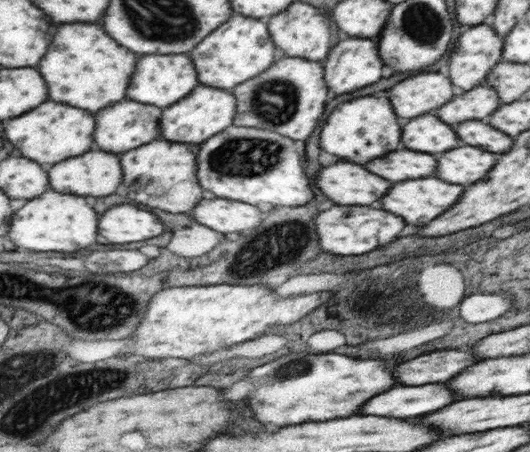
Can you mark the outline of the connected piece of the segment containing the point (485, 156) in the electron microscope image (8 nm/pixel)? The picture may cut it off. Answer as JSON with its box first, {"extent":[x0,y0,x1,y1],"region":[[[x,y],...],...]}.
{"extent":[437,145,497,185],"region":[[[467,145],[443,153],[441,169],[437,171],[437,175],[449,183],[471,185],[485,179],[485,175],[491,171],[491,167],[495,167],[495,163],[497,159],[493,153]]]}

